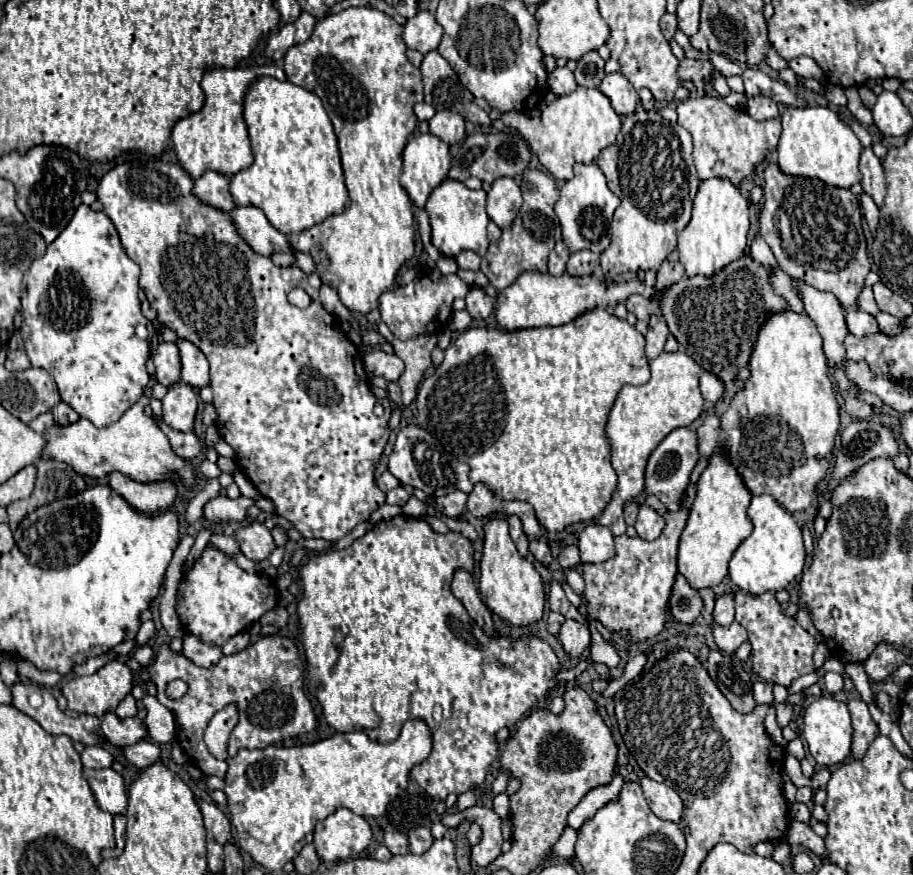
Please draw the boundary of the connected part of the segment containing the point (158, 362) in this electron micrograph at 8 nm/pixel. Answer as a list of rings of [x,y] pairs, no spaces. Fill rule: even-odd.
[[[161,342],[153,354],[153,362],[157,368],[157,382],[163,386],[173,386],[181,378],[181,360],[179,360],[179,350],[177,344]]]

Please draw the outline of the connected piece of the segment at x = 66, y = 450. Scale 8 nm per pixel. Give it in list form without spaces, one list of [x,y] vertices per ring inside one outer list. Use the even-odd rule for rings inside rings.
[[[143,396],[137,404],[133,404],[119,422],[95,428],[89,420],[79,420],[71,426],[57,426],[53,424],[47,432],[47,446],[45,456],[69,464],[75,472],[91,478],[107,478],[111,472],[123,472],[125,476],[131,476],[131,480],[139,482],[151,482],[151,480],[175,480],[185,484],[187,488],[195,488],[199,484],[197,468],[177,456],[171,450],[169,438],[161,428],[153,422],[151,416],[145,416],[143,408],[149,404],[149,398]]]

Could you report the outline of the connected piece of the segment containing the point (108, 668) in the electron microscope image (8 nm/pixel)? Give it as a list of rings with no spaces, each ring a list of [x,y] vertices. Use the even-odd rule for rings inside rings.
[[[111,660],[93,676],[79,676],[63,686],[69,710],[79,714],[103,716],[113,712],[131,692],[133,676],[123,660]]]

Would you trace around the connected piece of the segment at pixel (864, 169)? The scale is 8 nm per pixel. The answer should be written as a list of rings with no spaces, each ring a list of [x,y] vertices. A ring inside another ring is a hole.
[[[871,148],[863,150],[861,156],[861,174],[863,174],[863,190],[875,200],[875,204],[881,208],[885,194],[887,194],[887,182],[885,182],[885,172],[881,166],[881,160],[873,154]]]

